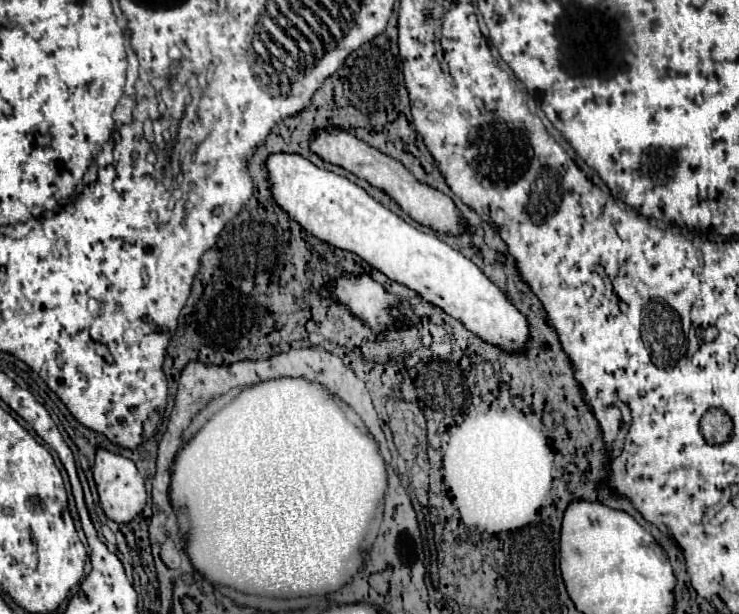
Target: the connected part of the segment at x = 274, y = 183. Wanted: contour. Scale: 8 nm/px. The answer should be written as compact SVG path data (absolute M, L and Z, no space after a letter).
M276 152L266 160L268 184L276 204L306 232L354 252L370 266L416 290L424 300L460 320L470 332L504 352L518 354L530 340L530 324L516 304L472 260L450 248L434 234L420 232L376 202L364 188L326 168L318 168L300 154Z

